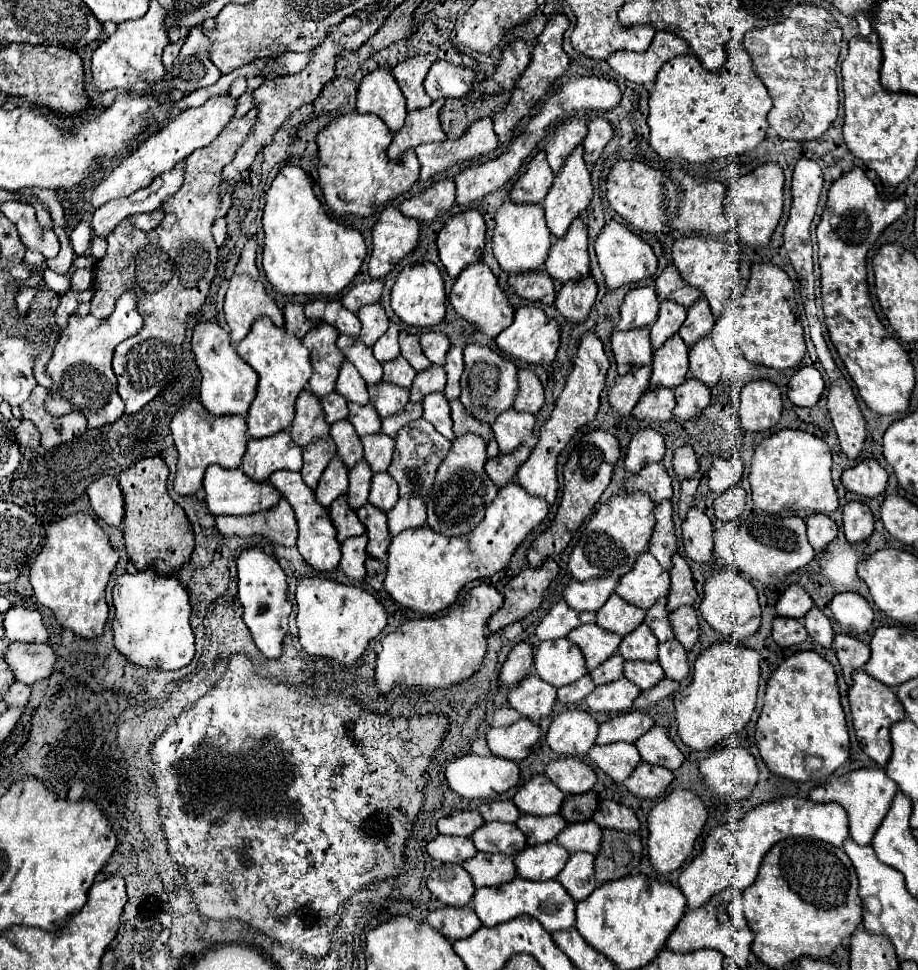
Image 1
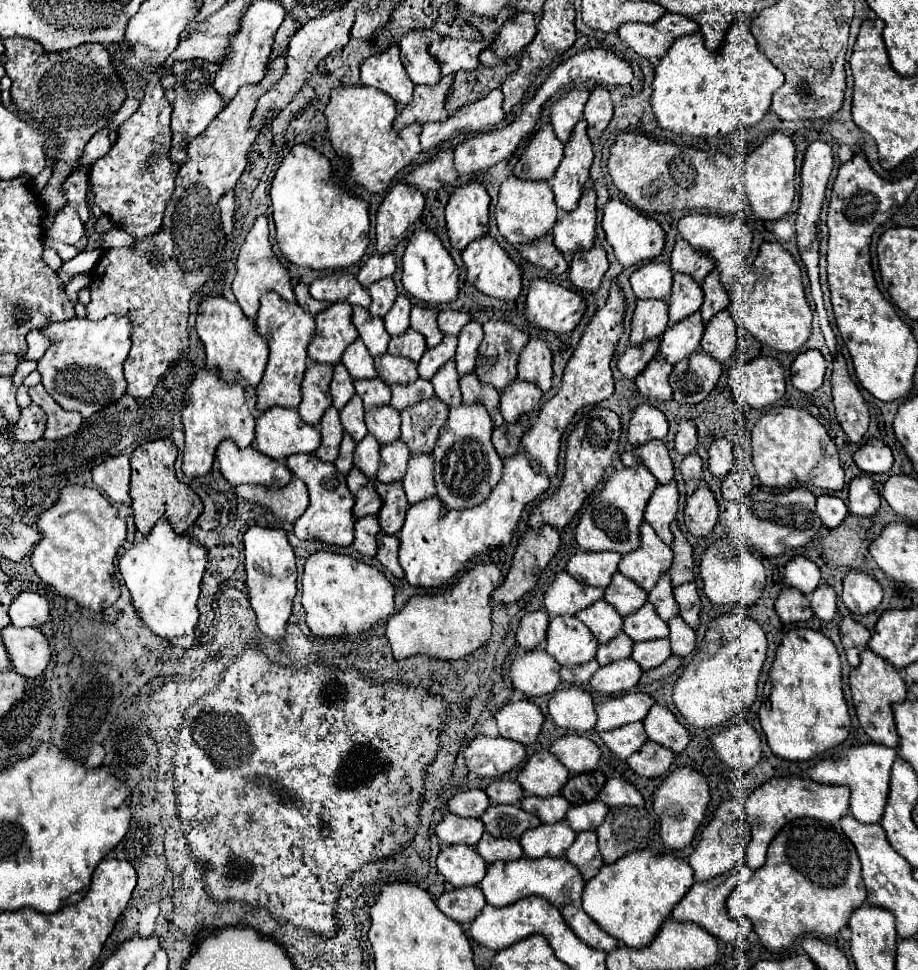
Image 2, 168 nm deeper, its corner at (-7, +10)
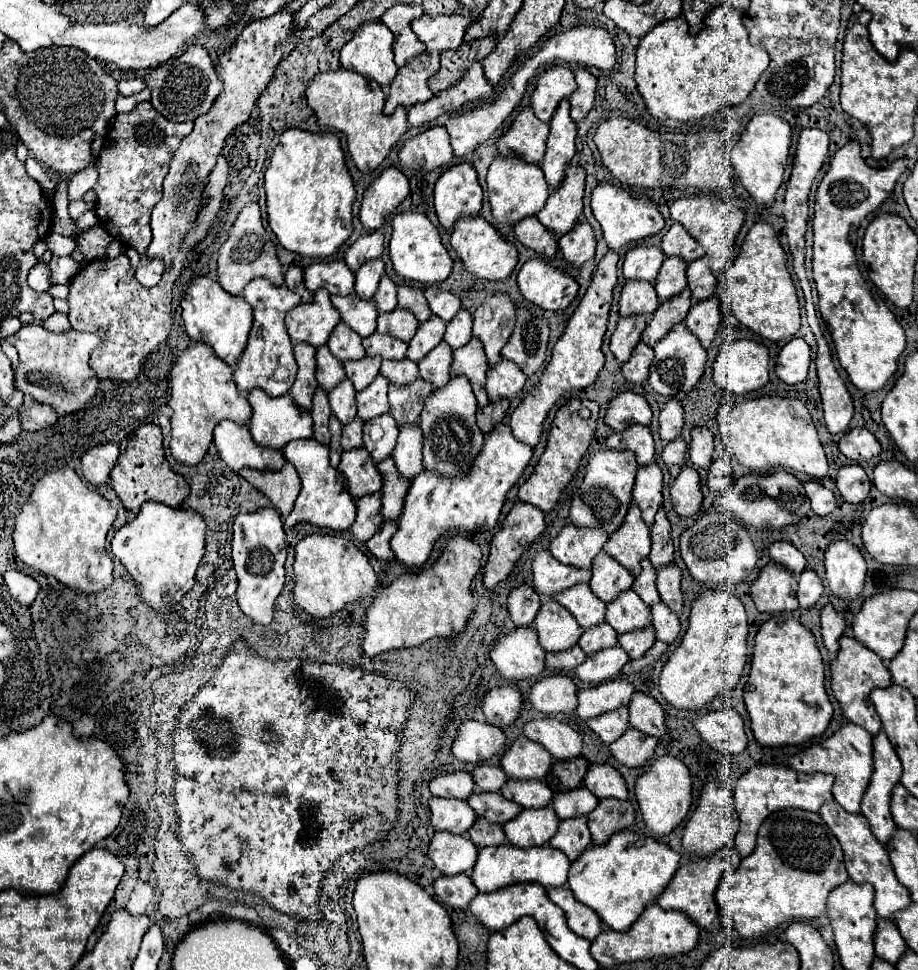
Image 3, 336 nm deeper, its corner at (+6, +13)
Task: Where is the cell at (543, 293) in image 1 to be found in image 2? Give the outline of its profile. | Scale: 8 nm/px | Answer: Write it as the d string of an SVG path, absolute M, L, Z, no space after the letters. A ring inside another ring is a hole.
M550 233L546 235L546 239L540 239L540 243L528 243L528 247L520 247L520 253L526 261L546 267L548 271L552 271L556 275L560 275L568 269L568 261L552 243Z

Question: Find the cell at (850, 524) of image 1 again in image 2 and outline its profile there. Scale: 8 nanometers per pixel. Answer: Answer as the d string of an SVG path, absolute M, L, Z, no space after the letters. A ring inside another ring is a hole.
M860 475L850 481L850 511L860 517L870 517L880 507L880 493L876 481L870 475Z

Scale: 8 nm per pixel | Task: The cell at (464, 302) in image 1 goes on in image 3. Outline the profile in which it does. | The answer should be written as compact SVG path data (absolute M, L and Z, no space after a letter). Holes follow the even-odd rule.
M481 216L471 218L471 220L459 220L451 232L451 246L461 258L463 266L467 272L481 280L495 280L501 282L509 278L513 268L517 266L517 250L513 244L503 240L503 236Z

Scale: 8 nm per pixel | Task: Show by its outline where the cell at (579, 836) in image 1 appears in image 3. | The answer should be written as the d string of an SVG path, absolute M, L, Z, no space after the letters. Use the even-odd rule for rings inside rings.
M575 788L575 792L561 792L553 798L553 808L559 820L567 820L573 816L587 816L595 810L599 800L587 792L585 788Z

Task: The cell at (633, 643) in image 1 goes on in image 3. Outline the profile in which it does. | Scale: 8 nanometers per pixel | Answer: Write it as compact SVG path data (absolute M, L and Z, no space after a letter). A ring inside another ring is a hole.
M633 590L623 592L623 596L607 604L605 622L609 622L617 634L635 632L653 626L651 608Z

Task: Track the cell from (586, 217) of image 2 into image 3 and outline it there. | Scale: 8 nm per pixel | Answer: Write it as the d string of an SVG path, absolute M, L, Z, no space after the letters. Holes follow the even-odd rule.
M569 166L563 184L551 192L545 208L537 220L557 238L571 232L583 214L583 188L585 170L581 166Z

